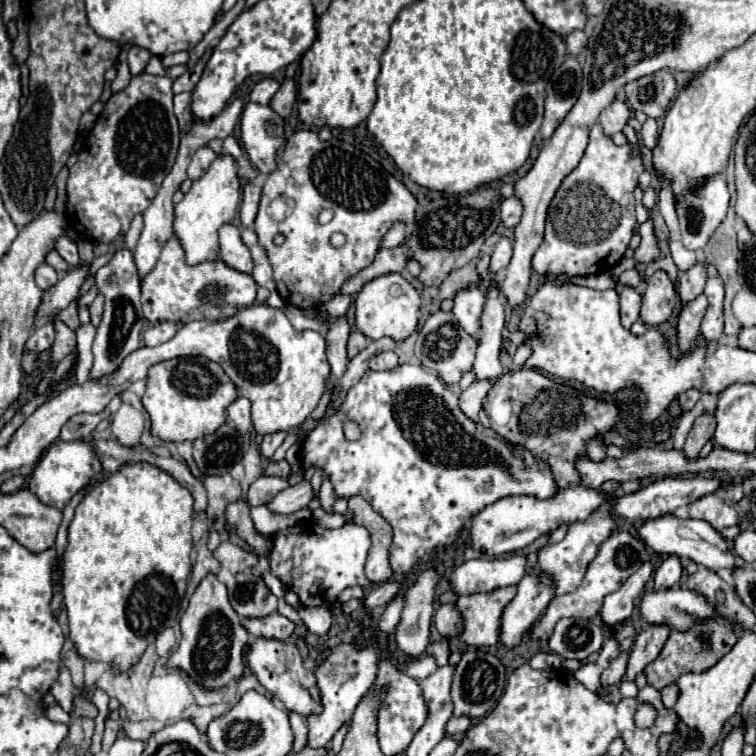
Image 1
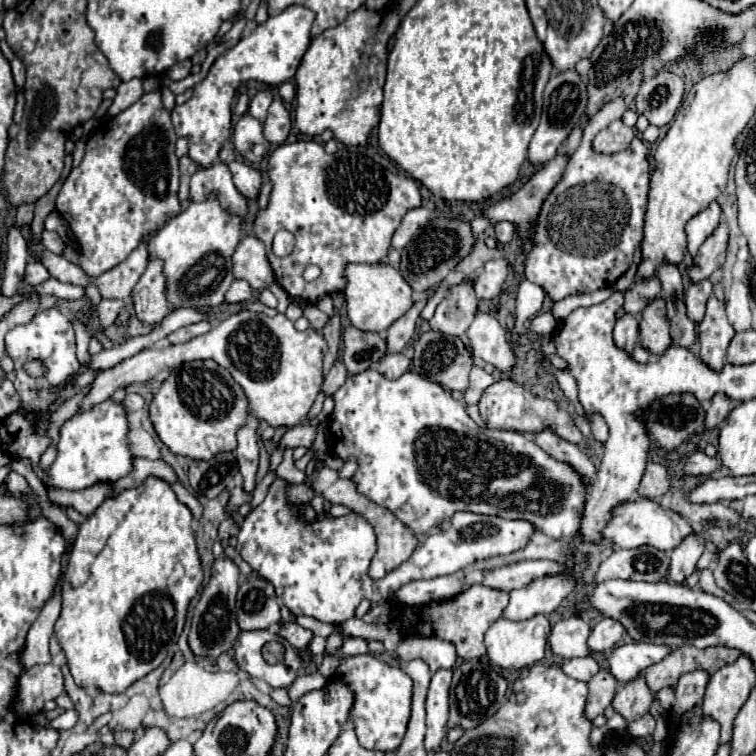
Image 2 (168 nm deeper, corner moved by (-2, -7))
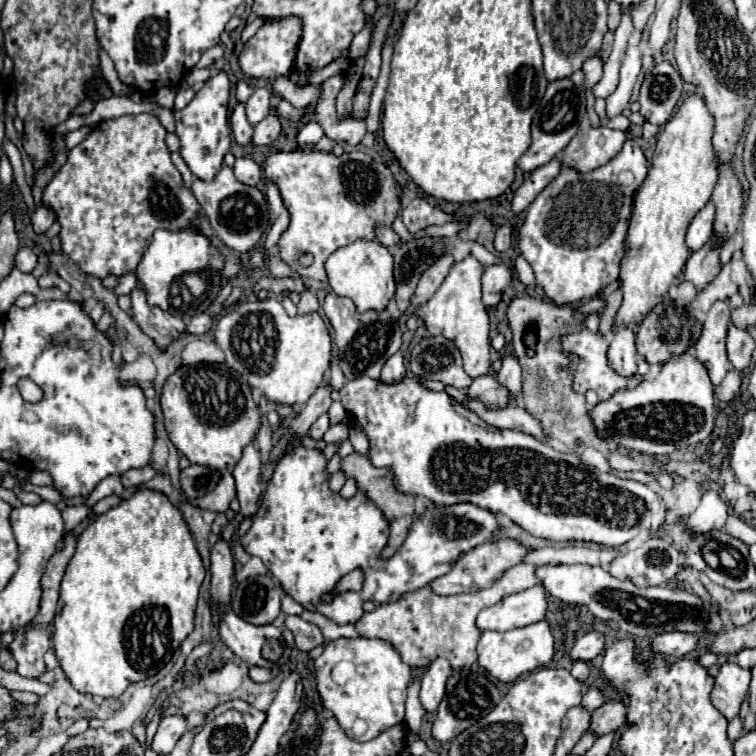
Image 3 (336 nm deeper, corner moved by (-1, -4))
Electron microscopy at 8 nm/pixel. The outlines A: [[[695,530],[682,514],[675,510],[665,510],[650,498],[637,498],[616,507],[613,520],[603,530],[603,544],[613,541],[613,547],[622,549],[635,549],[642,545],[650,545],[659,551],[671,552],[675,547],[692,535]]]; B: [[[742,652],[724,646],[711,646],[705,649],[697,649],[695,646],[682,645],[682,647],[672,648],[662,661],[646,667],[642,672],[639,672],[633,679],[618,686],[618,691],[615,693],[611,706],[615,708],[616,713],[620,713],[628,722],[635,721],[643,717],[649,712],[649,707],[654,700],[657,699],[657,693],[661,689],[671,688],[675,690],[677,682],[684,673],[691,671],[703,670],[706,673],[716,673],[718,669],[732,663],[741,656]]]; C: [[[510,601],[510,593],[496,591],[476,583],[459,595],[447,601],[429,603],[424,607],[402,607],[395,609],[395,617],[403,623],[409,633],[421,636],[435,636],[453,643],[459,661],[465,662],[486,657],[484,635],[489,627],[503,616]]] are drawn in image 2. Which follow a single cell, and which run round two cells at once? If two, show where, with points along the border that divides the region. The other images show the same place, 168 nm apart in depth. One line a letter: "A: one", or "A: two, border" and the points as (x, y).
A: one
B: two, border (642, 672), (646, 686), (654, 699)
C: one

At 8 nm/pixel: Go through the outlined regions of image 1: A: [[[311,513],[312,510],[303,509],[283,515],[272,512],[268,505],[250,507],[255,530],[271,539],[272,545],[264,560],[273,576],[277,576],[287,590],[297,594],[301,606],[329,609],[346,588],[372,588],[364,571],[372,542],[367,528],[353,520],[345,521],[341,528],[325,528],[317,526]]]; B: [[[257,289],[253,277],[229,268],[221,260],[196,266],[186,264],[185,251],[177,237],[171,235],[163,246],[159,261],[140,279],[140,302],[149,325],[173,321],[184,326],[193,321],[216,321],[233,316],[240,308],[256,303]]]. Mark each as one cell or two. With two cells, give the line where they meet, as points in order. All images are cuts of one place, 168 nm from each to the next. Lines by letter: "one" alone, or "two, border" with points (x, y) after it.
A: two, border (310, 519), (305, 518), (294, 525), (275, 531), (269, 536)
B: one

